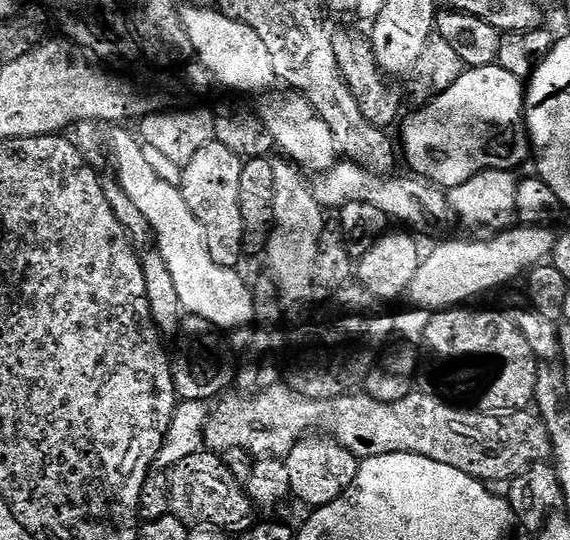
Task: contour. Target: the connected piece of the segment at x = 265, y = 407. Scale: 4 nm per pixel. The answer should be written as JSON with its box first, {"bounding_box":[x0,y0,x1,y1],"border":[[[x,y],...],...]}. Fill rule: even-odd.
{"bounding_box":[206,383,554,483],"border":[[[279,383],[268,387],[259,393],[251,393],[249,395],[237,395],[238,397],[230,397],[226,395],[221,398],[213,406],[210,414],[210,422],[206,425],[206,444],[207,450],[213,451],[219,455],[227,455],[233,449],[243,449],[246,453],[251,453],[251,458],[257,459],[260,457],[281,457],[285,459],[292,451],[292,447],[296,447],[296,443],[300,443],[306,437],[311,436],[315,431],[319,434],[332,437],[339,441],[344,448],[352,451],[359,457],[365,459],[375,457],[376,455],[396,455],[397,453],[411,453],[412,455],[424,455],[424,459],[432,459],[436,463],[448,463],[448,467],[456,467],[456,471],[464,471],[464,475],[475,477],[477,481],[483,483],[491,483],[490,481],[503,481],[509,483],[515,477],[520,476],[526,469],[531,469],[533,465],[541,465],[549,462],[554,456],[552,447],[552,439],[548,435],[548,427],[542,422],[541,417],[537,412],[527,411],[524,409],[516,409],[510,411],[495,411],[493,413],[480,413],[476,409],[464,409],[456,405],[451,405],[448,401],[442,401],[439,397],[433,397],[421,391],[412,391],[404,399],[396,399],[392,403],[384,403],[380,399],[372,399],[365,391],[351,391],[345,397],[337,397],[336,399],[324,399],[317,401],[316,399],[307,399],[305,395],[300,395],[300,391],[292,391],[289,383]]]}

